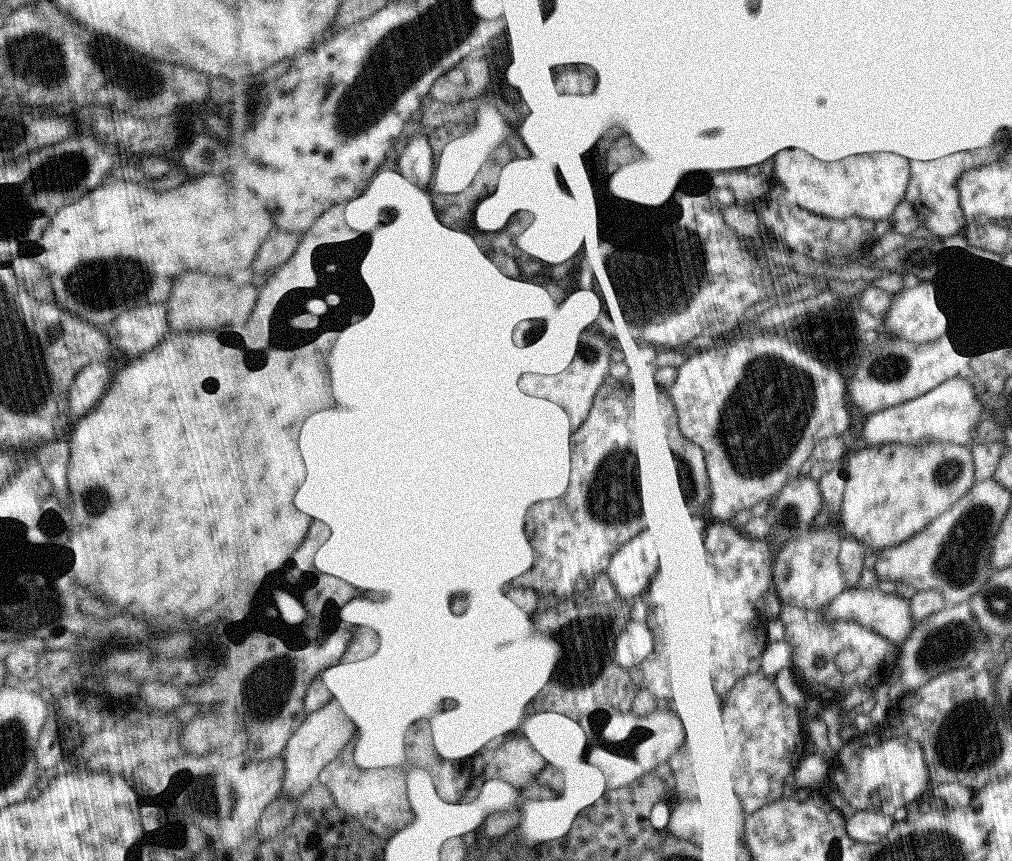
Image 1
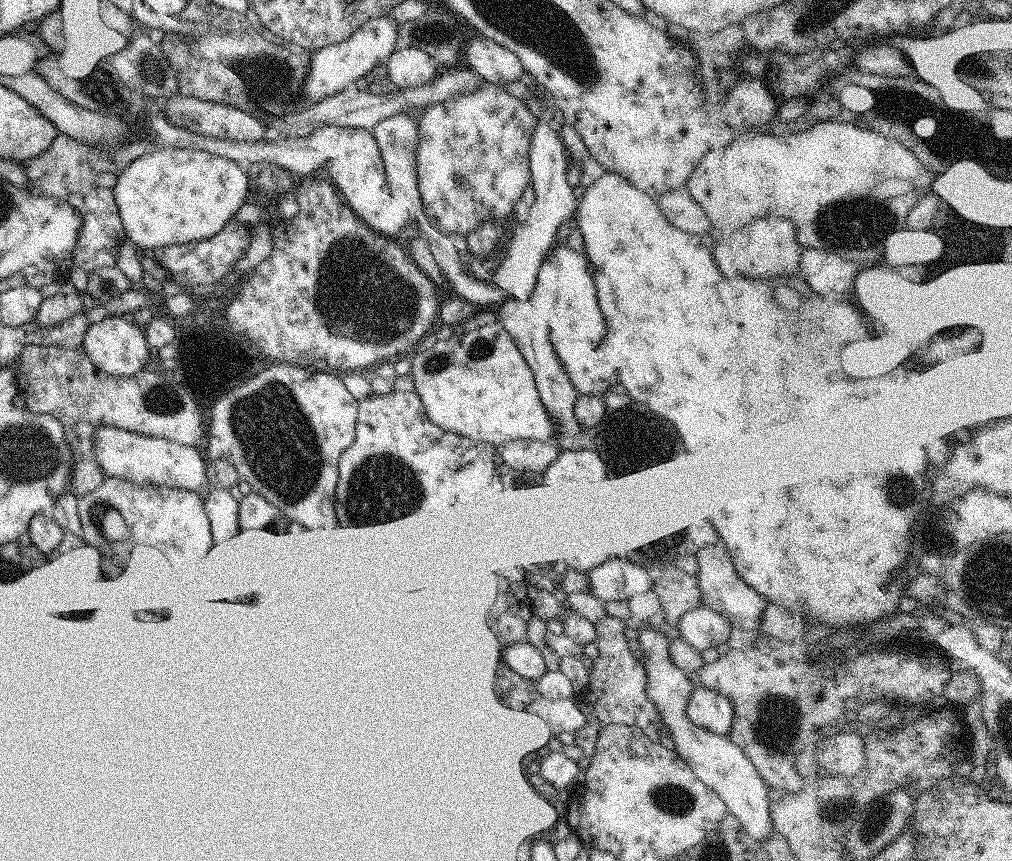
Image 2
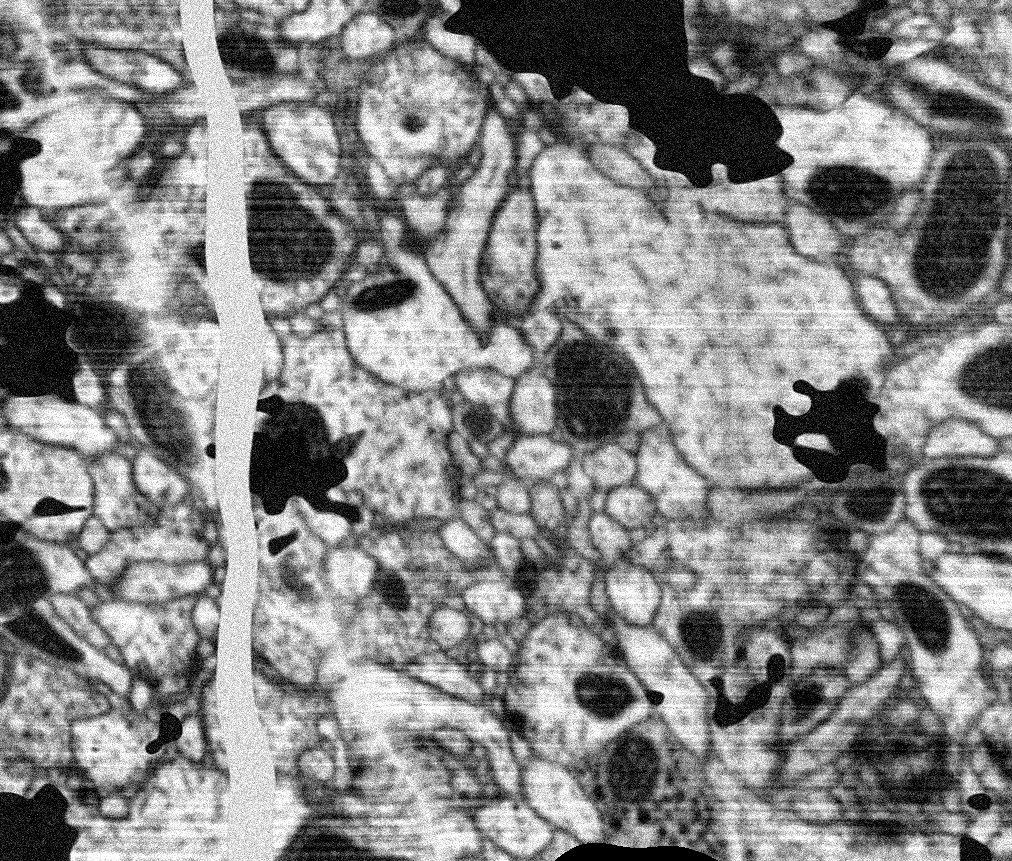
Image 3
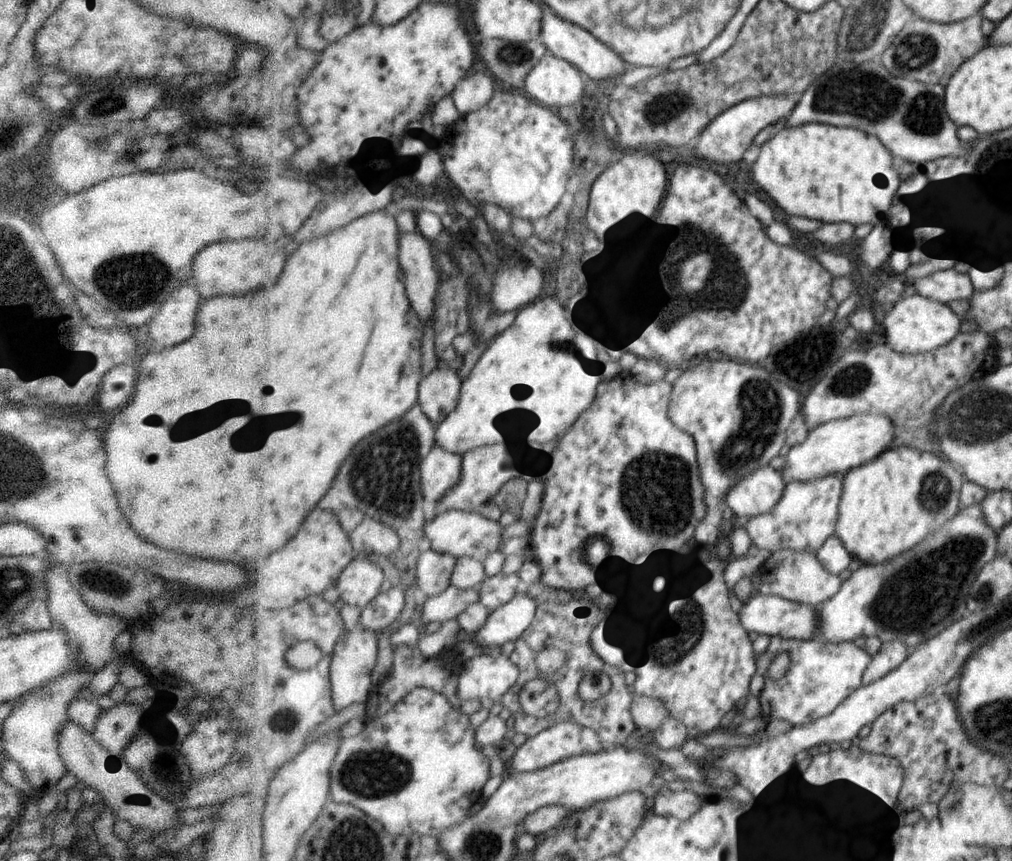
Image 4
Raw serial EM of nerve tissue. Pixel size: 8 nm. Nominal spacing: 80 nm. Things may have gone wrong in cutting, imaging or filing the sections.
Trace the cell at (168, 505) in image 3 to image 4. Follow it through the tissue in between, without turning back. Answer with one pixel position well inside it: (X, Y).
(756, 494)

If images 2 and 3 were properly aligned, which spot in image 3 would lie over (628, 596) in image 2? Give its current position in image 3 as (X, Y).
(560, 474)

